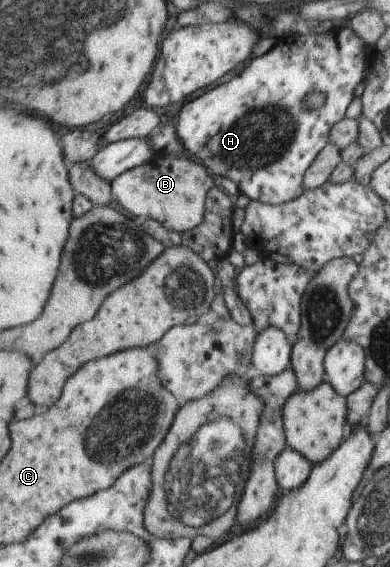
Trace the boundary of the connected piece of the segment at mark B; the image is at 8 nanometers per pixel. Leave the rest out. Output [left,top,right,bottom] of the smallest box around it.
[112,150,215,233]

